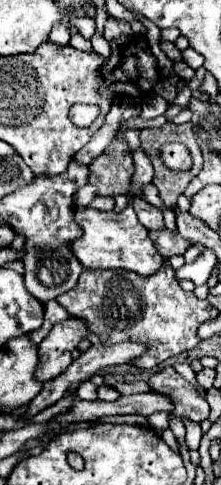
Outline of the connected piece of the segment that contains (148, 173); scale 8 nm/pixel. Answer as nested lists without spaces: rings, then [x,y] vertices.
[[[136,150],[136,152],[132,154],[132,158],[134,158],[134,164],[136,164],[134,186],[144,186],[146,182],[152,182],[152,174],[154,174],[154,170],[152,170],[150,160],[144,156],[144,152],[142,152],[142,150]]]

